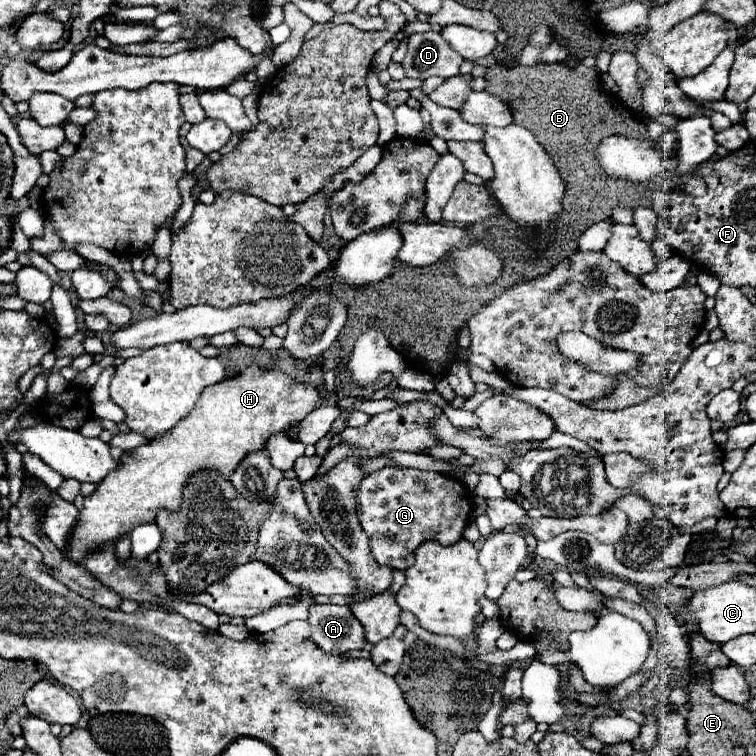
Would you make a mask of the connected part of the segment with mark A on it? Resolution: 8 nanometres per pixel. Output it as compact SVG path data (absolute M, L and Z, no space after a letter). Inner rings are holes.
M311 604L307 622L311 626L311 642L323 652L345 654L365 646L363 626L349 606Z

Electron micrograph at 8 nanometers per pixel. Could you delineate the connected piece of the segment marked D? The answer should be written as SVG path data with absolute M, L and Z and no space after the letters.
M439 32L411 34L407 40L407 56L403 68L409 78L427 80L429 76L451 78L459 72L463 58L439 36Z

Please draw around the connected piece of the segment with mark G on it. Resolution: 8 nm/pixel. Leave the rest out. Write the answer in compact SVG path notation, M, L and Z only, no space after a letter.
M383 468L361 482L355 500L361 526L369 534L371 554L379 564L395 570L411 566L415 548L427 540L437 540L443 546L455 544L471 520L469 490L457 478L439 472Z

